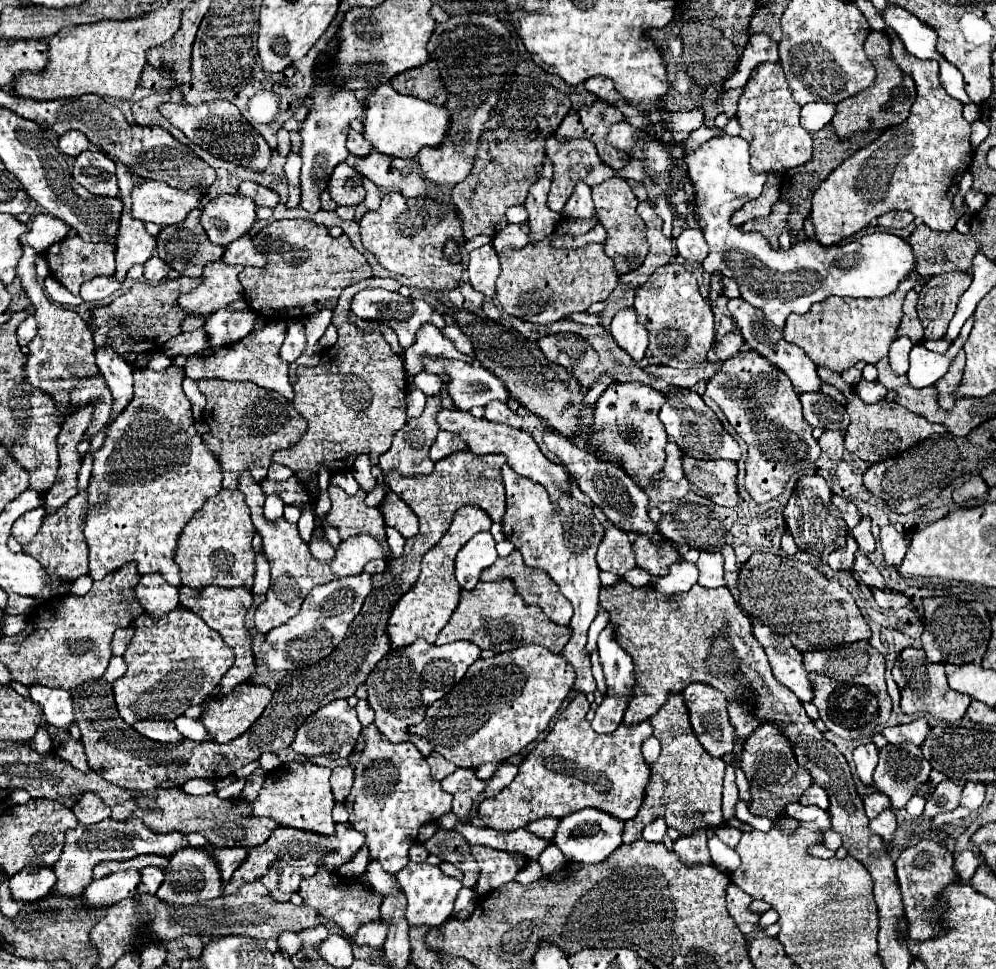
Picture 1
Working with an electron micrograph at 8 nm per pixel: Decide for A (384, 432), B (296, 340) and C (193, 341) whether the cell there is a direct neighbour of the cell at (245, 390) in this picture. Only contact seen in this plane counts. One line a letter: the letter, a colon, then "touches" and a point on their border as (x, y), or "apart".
A: touches (300, 435)
B: apart
C: apart

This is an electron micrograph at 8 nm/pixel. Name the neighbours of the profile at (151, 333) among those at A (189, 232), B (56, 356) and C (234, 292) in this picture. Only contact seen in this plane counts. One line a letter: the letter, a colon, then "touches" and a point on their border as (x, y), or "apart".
A: touches (189, 276)
B: touches (91, 333)
C: touches (186, 292)

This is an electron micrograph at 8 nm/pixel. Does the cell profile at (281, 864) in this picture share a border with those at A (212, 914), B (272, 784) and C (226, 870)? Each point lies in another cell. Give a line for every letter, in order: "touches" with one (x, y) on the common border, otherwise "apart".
A: touches (265, 889)
B: touches (310, 830)
C: touches (238, 866)

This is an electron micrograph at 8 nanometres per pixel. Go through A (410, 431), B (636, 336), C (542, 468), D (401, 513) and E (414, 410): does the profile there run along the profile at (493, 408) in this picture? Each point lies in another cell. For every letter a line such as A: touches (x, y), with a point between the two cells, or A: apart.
A: apart
B: apart
C: touches (501, 422)
D: apart
E: apart

